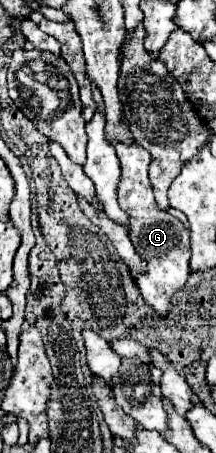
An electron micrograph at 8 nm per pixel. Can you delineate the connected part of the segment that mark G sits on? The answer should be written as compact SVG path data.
M115 144L115 152L121 160L121 182L119 182L119 206L129 212L131 216L131 242L139 256L147 262L147 274L143 278L137 278L137 286L141 290L141 296L145 302L161 316L165 318L169 308L171 308L171 298L185 286L191 268L189 268L189 258L191 258L191 246L189 246L189 230L173 218L169 212L159 210L151 182L147 176L151 154L143 150L139 144Z

